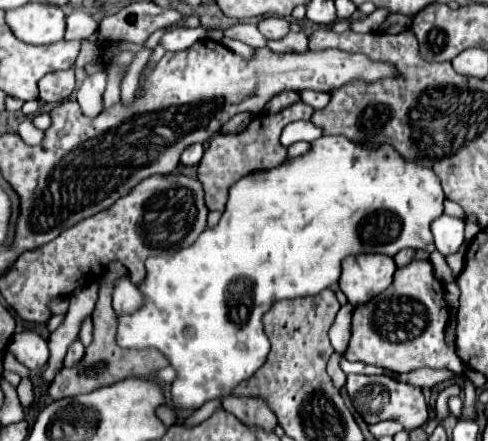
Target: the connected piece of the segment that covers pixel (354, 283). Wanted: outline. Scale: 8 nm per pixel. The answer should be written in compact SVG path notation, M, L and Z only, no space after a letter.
M353 255L343 261L339 287L353 307L383 293L395 273L395 261L387 255Z

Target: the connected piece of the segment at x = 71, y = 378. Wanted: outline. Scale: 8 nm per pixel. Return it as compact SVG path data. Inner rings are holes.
M113 261L109 263L107 271L105 271L105 277L103 277L103 285L99 289L99 301L95 305L95 311L93 311L93 325L95 325L95 331L93 331L93 343L87 347L85 351L85 357L81 359L81 363L73 369L61 369L57 373L57 377L53 379L53 383L49 385L49 397L51 399L63 399L63 397L77 397L77 395L83 395L83 393L91 393L99 387L105 387L105 385L111 385L111 383L117 383L121 379L127 379L127 377L147 377L151 375L153 371L161 369L161 367L167 367L167 359L157 353L157 349L143 349L143 351L137 351L137 349L121 349L117 343L115 343L115 329L117 329L117 313L113 311L111 307L111 285L115 279L119 279L123 273L127 273L125 265L121 261Z

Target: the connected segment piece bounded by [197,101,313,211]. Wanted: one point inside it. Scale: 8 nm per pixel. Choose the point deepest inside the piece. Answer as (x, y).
(228, 158)

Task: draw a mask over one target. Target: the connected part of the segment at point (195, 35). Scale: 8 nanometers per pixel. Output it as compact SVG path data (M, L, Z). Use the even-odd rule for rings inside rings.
M167 27L165 35L161 37L161 45L165 51L183 51L191 47L195 41L203 39L205 31L203 29L187 29L187 27Z

